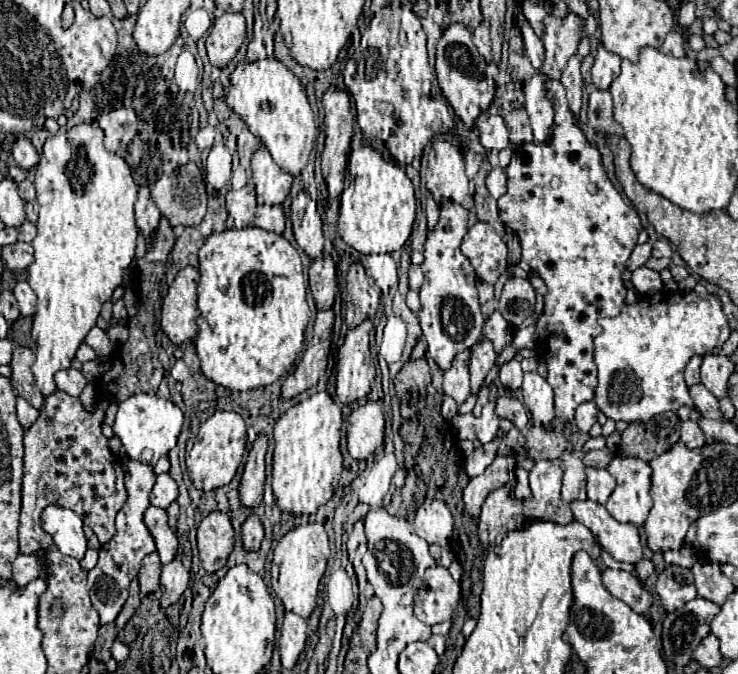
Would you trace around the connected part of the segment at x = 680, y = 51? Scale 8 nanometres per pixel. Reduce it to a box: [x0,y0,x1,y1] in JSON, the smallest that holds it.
[659,31,685,57]

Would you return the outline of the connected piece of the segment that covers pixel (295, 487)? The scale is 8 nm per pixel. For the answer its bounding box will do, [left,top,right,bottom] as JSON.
[273,391,343,515]

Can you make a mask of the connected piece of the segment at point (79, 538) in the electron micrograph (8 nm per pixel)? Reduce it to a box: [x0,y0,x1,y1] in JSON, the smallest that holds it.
[43,507,87,559]

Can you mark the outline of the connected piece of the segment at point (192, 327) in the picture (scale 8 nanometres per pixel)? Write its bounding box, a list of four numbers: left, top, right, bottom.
[161,267,199,345]

